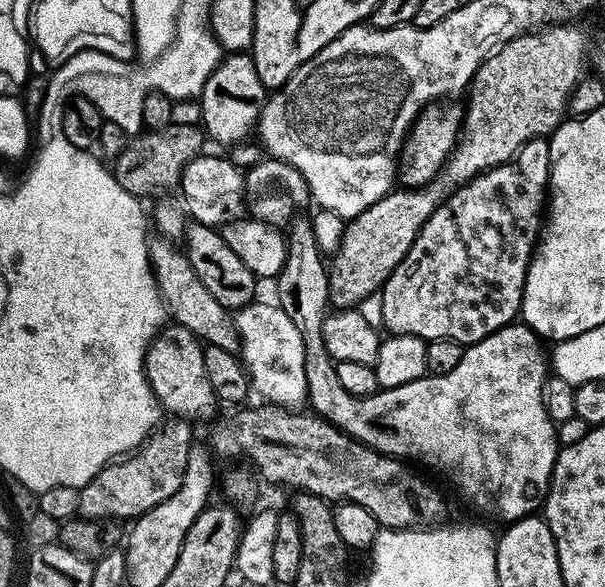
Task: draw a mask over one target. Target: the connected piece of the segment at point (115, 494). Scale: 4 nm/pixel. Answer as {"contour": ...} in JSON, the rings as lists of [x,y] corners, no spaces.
{"contour":[[[180,417],[168,420],[146,440],[145,445],[134,452],[133,457],[123,457],[108,463],[84,487],[78,488],[78,514],[82,518],[134,521],[181,488],[193,442],[192,424]]]}

